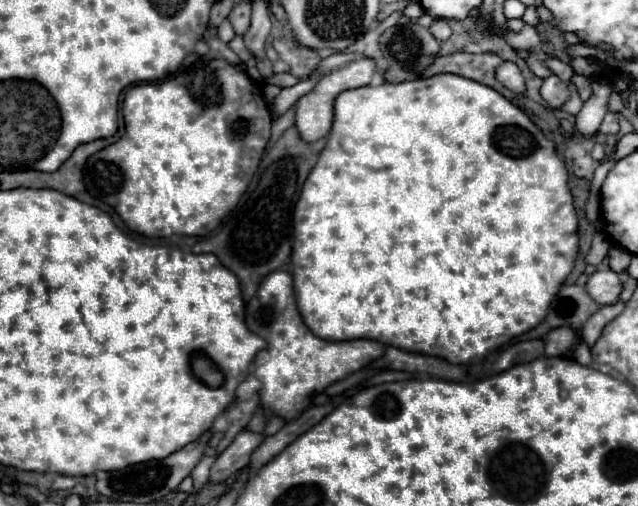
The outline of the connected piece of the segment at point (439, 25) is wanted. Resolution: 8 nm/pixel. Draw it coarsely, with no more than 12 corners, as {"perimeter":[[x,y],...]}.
{"perimeter":[[433,20],[431,34],[437,40],[451,36],[447,20]]}

